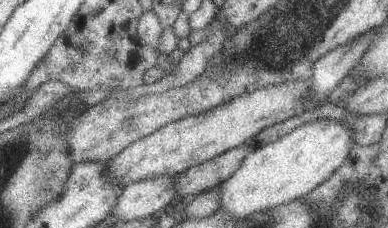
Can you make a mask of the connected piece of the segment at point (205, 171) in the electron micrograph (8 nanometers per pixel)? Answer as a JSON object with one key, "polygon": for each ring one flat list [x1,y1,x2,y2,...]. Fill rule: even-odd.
{"polygon":[[244,144,179,173,174,178,178,198,189,197,192,194,199,195,220,187,240,170,244,160,258,148,257,145]]}

